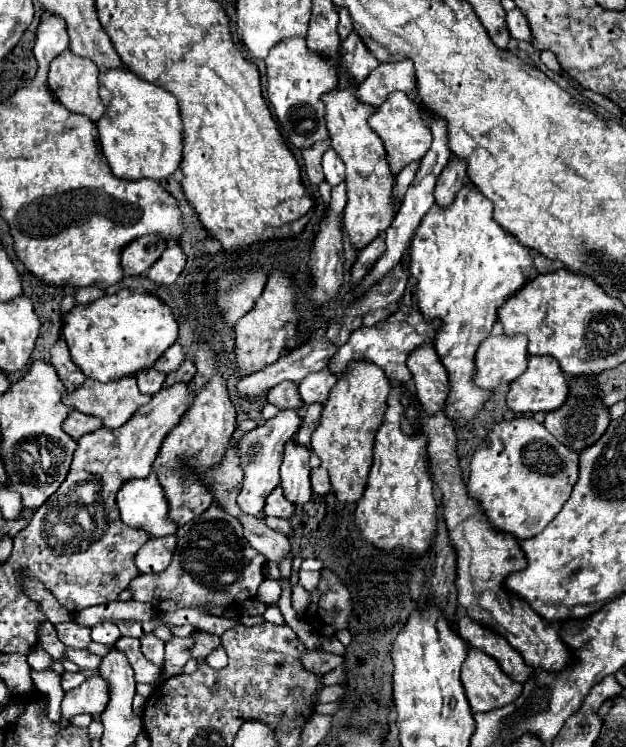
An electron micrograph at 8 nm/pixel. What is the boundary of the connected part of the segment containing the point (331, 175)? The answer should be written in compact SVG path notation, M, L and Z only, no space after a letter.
M333 148L323 154L323 174L331 186L337 186L345 180L345 164Z

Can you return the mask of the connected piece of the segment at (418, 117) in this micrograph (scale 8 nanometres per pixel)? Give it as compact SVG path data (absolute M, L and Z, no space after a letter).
M393 92L377 108L377 112L369 118L369 126L379 134L379 138L385 144L393 176L397 176L407 164L417 162L419 158L423 158L425 152L431 146L431 130L427 126L427 122L423 120L423 114L421 114L419 106L405 92Z

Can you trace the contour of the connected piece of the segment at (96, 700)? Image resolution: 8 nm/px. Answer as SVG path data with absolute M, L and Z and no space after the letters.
M91 676L81 686L65 692L61 702L61 716L65 720L77 714L91 714L97 716L105 710L109 700L107 682L101 676Z

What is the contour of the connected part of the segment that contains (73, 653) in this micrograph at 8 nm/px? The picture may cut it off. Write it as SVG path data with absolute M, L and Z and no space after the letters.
M65 650L65 656L69 660L73 660L81 670L89 670L89 672L99 672L99 662L101 658L91 654L89 650Z

